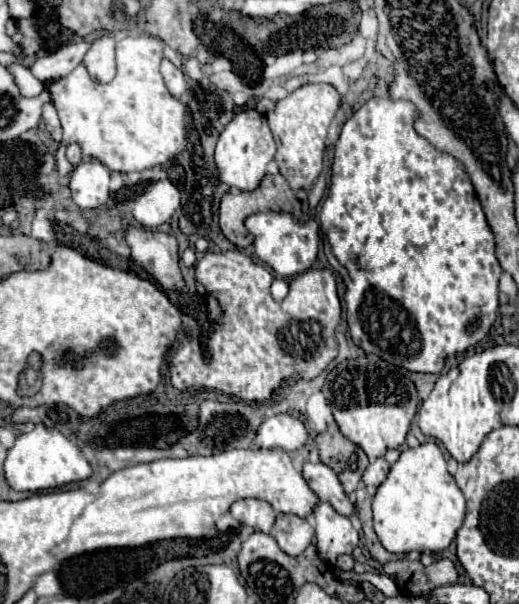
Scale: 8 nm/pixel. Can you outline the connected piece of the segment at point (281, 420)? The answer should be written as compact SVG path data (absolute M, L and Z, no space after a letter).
M277 414L265 418L257 428L253 444L259 448L283 448L283 450L297 450L305 444L307 430L301 420L289 414Z

